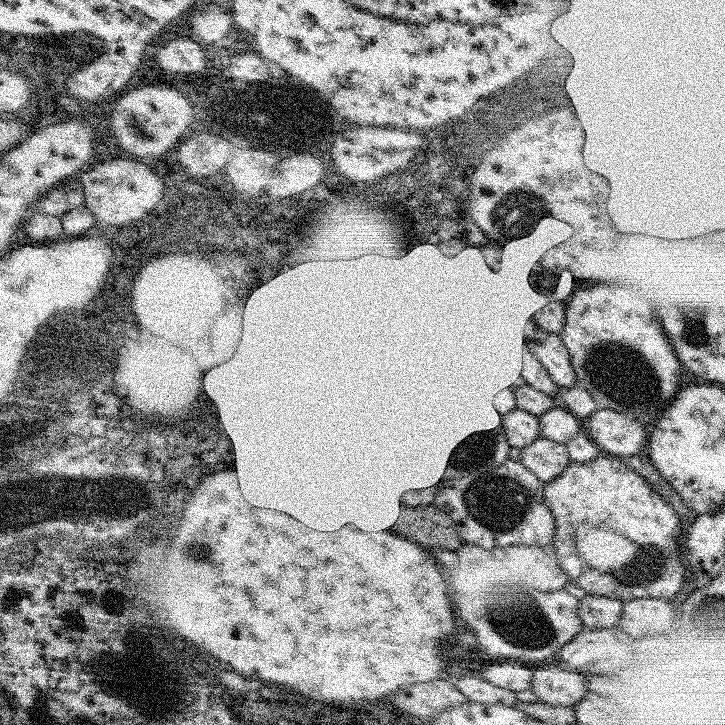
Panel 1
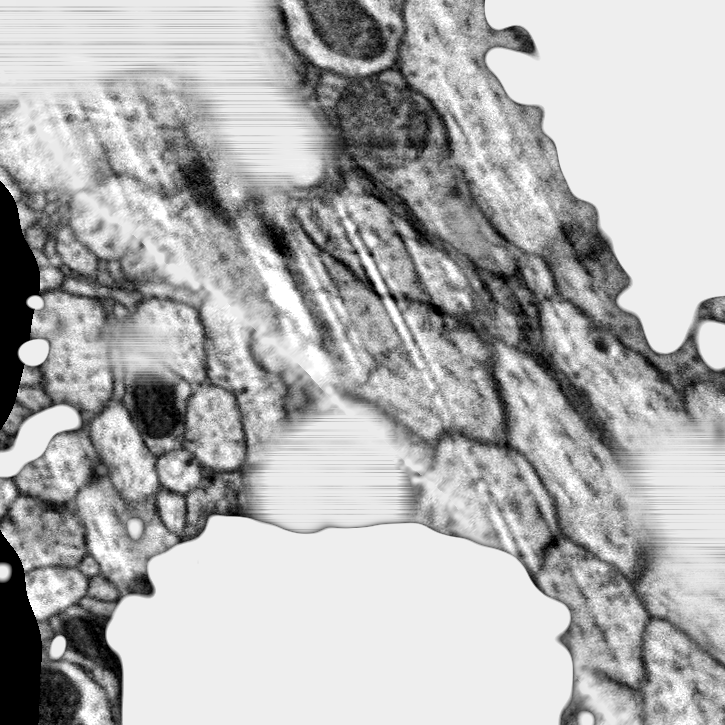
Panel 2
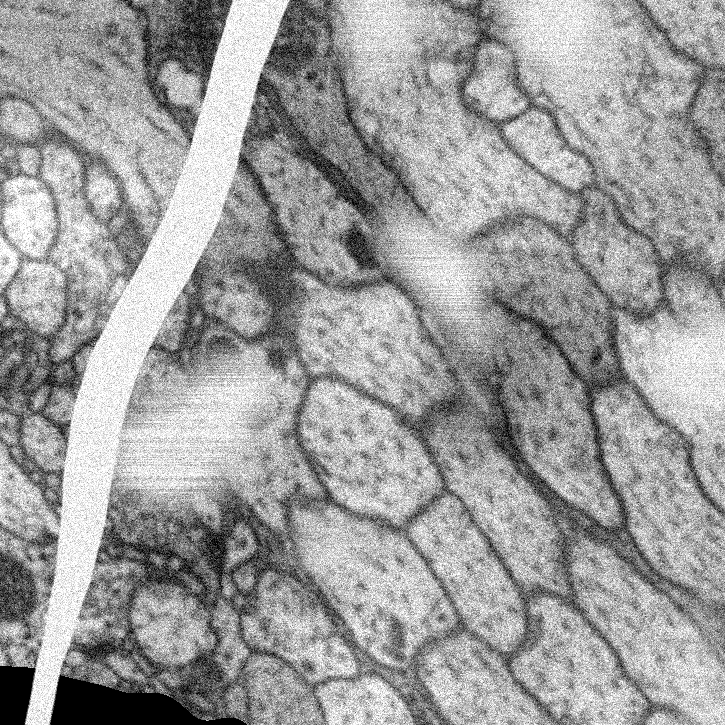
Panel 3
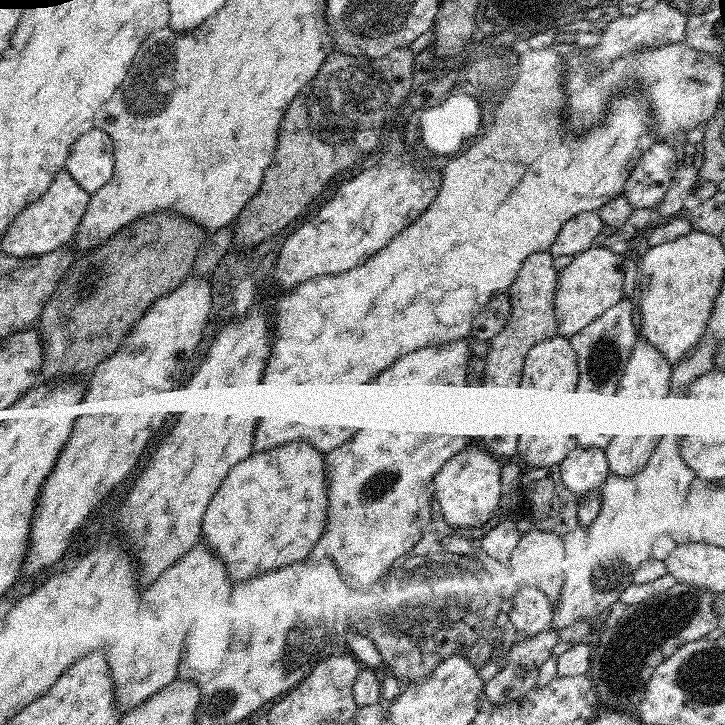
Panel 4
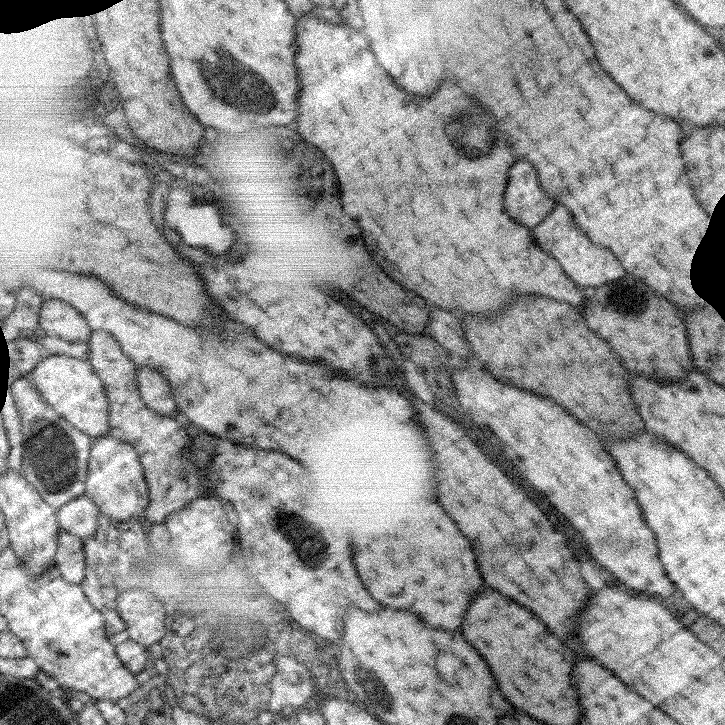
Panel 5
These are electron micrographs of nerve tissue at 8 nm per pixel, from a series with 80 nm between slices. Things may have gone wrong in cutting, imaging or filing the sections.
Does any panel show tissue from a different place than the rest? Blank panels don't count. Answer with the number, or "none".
1

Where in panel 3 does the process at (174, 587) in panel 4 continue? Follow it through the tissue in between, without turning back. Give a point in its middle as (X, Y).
(459, 552)

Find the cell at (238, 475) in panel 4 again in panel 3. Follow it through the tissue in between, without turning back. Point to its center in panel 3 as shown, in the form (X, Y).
(378, 469)

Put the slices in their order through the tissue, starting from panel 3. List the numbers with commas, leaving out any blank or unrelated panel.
3, 5, 2, 4

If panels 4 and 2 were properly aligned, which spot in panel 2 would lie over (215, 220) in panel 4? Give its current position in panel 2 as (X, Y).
(521, 229)

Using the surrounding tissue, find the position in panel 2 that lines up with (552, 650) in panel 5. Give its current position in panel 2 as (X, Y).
(632, 613)

